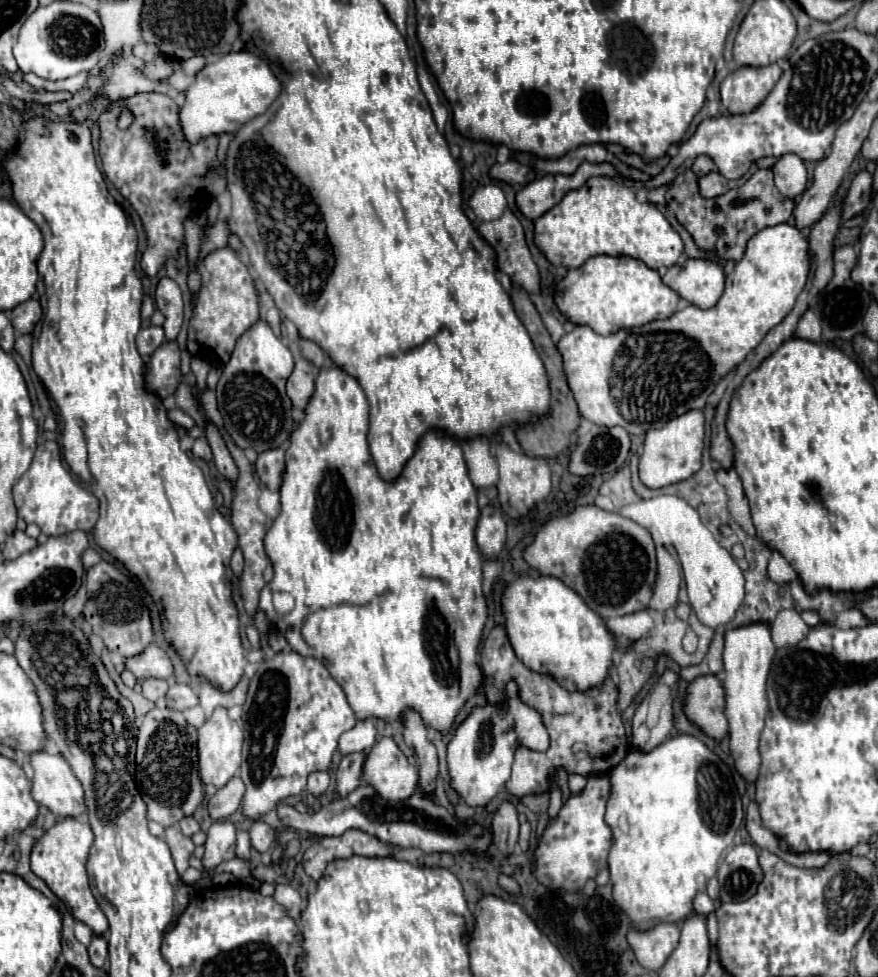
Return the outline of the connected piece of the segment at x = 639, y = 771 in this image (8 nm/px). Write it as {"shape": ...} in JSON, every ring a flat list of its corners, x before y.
{"shape":[[674,735,668,741,664,741,660,747,656,747,654,751,638,751,634,749,618,767,614,767,610,771,610,799,608,799,608,807,606,807,606,823,612,829,612,849,608,855,608,869,610,869,610,881,614,885,614,901,618,903,618,907,622,907,626,911,626,915,630,917,632,925,636,929,652,929,654,925,666,921,666,923,678,923,684,921,690,913,692,913,692,899,696,893,706,891,706,881,710,877,716,875,718,869,718,861,722,857,722,853,732,847,734,843,734,835,742,825,744,819,744,809,742,809,742,799,738,795,736,783,732,779,732,773,728,769,728,765,712,751,708,749,700,739,696,739,694,735]]}

